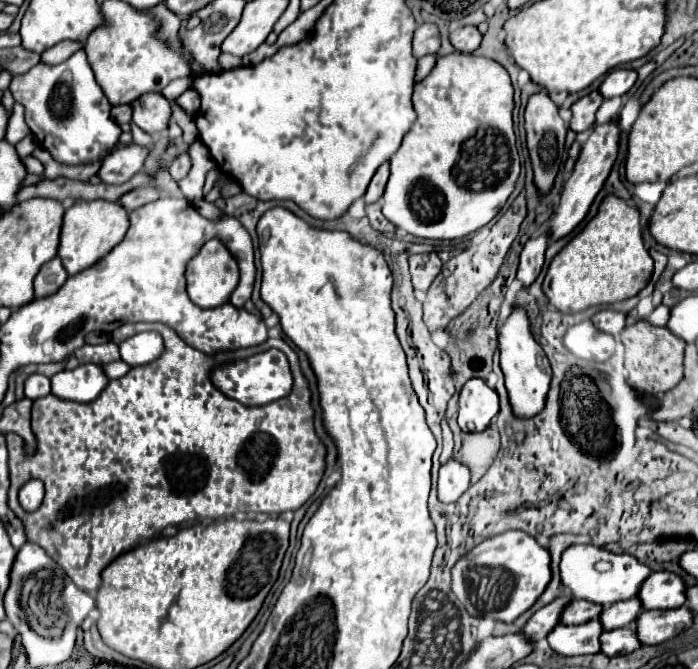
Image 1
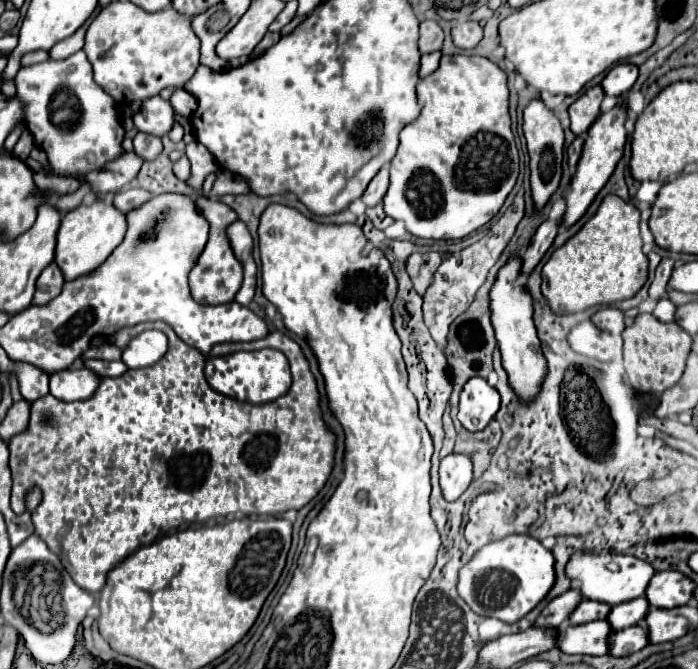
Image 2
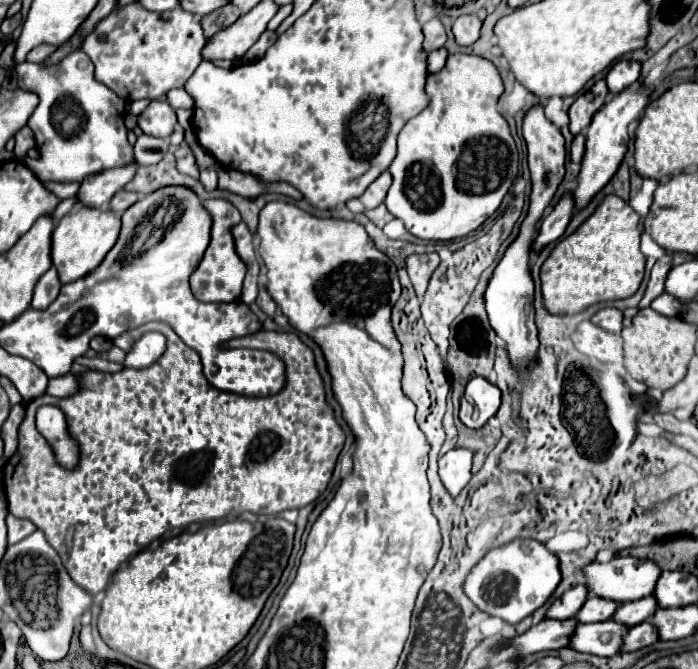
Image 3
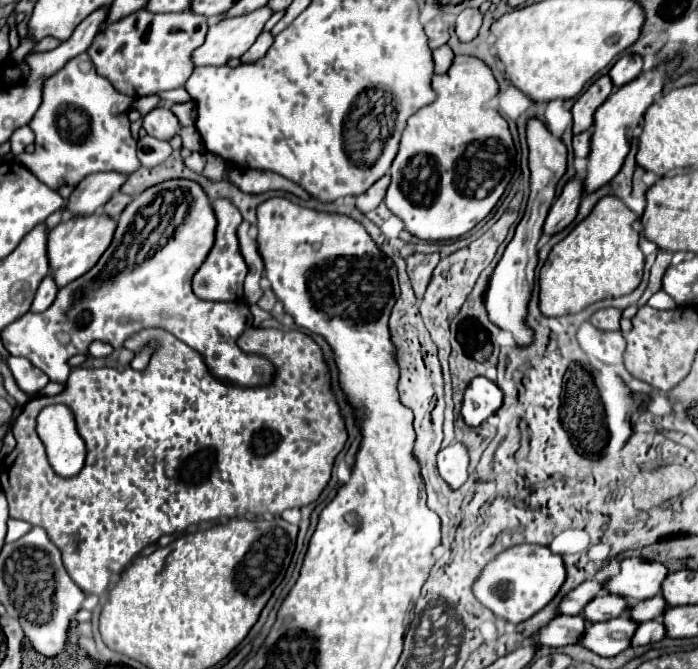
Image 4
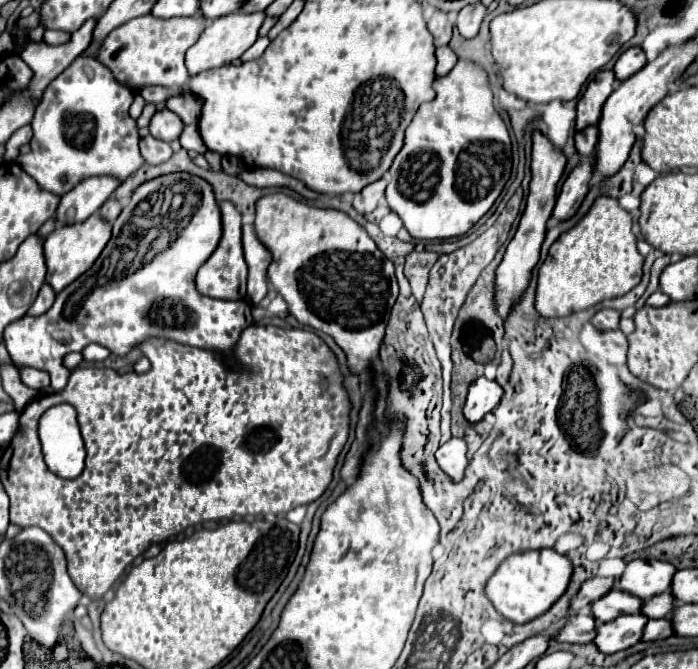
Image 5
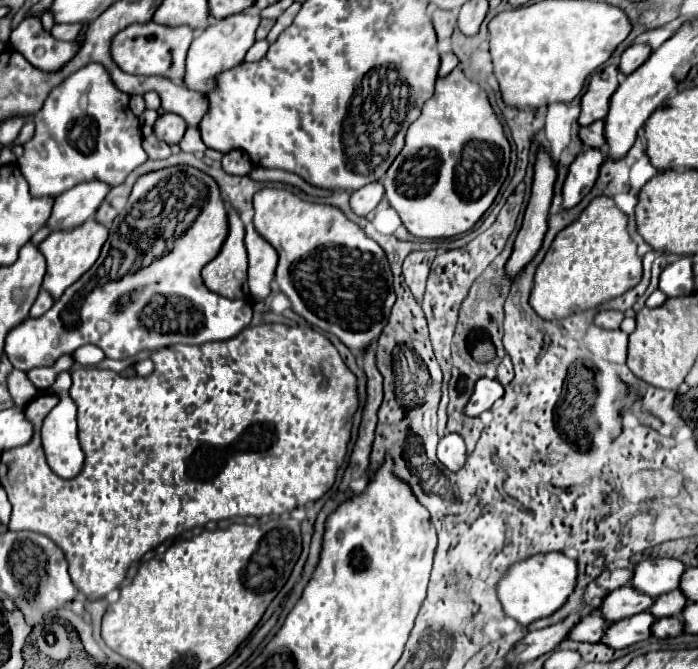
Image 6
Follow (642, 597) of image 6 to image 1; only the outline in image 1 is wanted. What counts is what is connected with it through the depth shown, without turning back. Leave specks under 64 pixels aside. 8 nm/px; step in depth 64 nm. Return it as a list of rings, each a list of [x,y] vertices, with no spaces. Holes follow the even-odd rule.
[[[572,600],[560,618],[564,624],[584,624],[592,618],[598,618],[600,612],[602,612],[602,606],[596,606],[592,602],[584,602],[584,600]]]

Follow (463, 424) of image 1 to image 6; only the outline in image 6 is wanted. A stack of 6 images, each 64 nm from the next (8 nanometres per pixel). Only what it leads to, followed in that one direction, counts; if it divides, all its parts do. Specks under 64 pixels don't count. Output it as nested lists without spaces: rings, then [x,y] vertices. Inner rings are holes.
[[[480,378],[476,382],[474,394],[466,406],[466,414],[468,416],[478,416],[480,412],[488,410],[500,396],[504,394],[504,388],[498,380],[490,380],[490,378]]]

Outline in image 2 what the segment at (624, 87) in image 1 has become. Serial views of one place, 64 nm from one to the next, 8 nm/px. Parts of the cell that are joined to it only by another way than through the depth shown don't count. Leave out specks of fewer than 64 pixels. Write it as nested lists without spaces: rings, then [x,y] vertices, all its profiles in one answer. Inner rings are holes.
[[[616,64],[602,80],[602,88],[608,96],[622,96],[626,94],[638,78],[638,66],[634,64]]]

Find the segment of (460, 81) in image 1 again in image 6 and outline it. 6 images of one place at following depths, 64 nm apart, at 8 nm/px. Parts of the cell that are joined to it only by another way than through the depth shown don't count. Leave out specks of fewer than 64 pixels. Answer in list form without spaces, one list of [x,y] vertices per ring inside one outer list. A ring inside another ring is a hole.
[[[454,68],[446,78],[438,78],[434,96],[422,106],[422,114],[406,132],[406,146],[386,172],[384,188],[390,206],[400,214],[402,224],[416,238],[452,238],[470,230],[492,206],[508,174],[510,144],[504,136],[486,92]]]

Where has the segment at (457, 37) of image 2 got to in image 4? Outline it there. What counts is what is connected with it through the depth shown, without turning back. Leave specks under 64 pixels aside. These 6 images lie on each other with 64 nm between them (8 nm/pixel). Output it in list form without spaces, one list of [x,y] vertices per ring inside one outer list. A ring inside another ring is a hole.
[[[468,8],[462,10],[456,18],[456,34],[462,42],[470,42],[472,38],[476,38],[480,24],[482,24],[482,12],[478,8]]]

